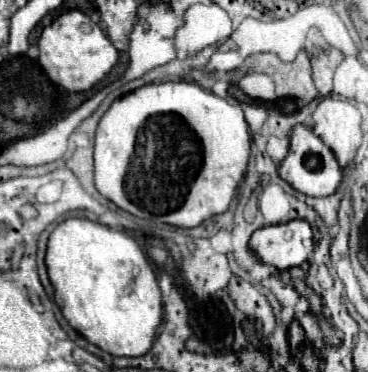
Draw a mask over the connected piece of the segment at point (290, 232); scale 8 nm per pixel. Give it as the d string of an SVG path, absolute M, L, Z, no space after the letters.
M305 220L263 226L251 236L251 254L277 270L301 266L313 252L313 230Z

